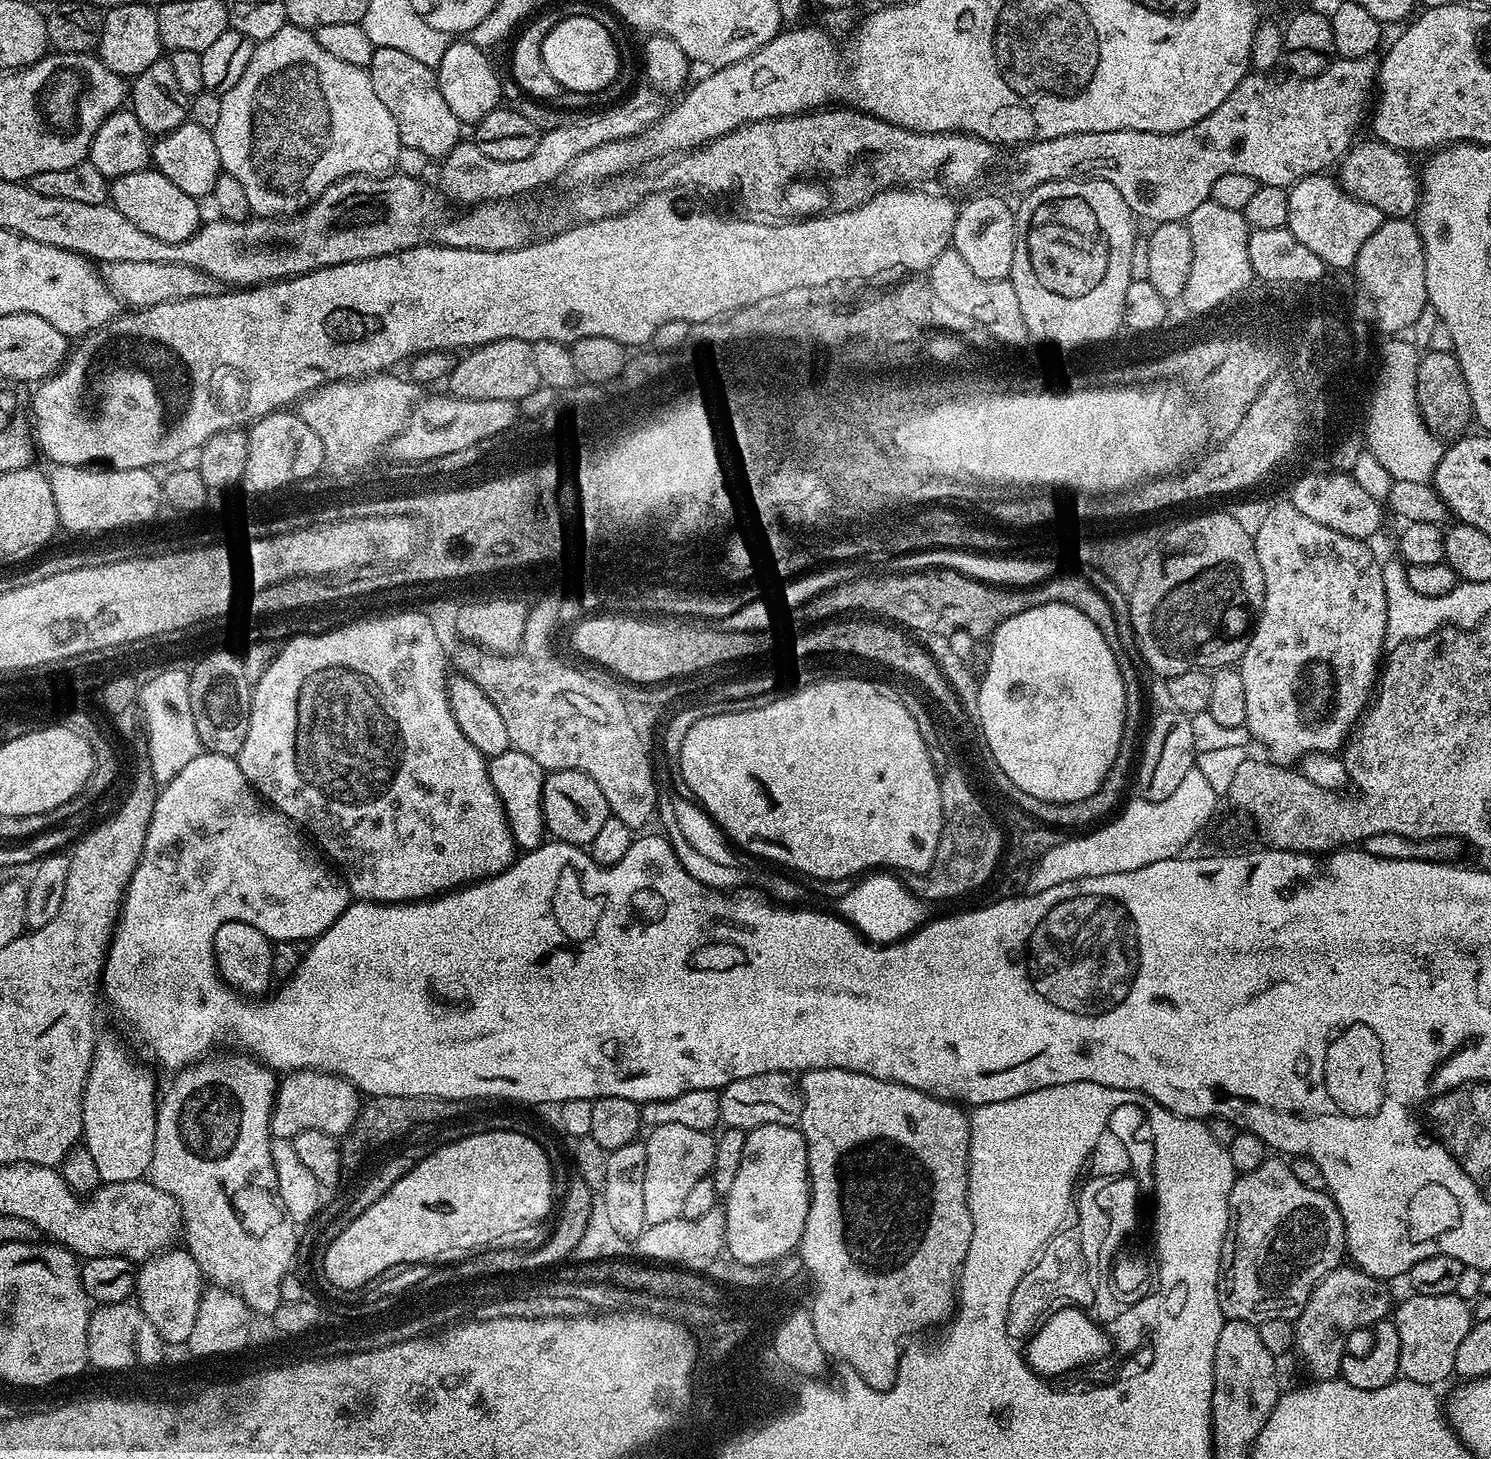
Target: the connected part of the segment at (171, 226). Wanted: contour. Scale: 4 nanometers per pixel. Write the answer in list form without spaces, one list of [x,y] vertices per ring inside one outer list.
[[[155,170],[115,177],[110,184],[110,203],[126,214],[138,230],[146,230],[150,238],[158,238],[167,244],[177,244],[190,238],[202,223],[197,197],[186,194],[186,190],[178,190],[170,178]]]

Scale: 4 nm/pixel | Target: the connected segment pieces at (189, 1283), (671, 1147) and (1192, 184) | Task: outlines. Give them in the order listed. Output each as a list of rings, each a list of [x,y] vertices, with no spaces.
[[[183,1247],[159,1252],[143,1261],[135,1273],[134,1296],[140,1305],[142,1314],[150,1318],[154,1330],[163,1338],[165,1345],[187,1345],[190,1330],[194,1330],[194,1318],[198,1318],[198,1306],[202,1295],[202,1273],[198,1262]]]
[[[658,1126],[646,1137],[646,1182],[642,1195],[646,1205],[645,1225],[666,1222],[680,1216],[682,1202],[690,1194],[694,1182],[709,1175],[714,1162],[716,1140],[712,1132],[689,1130],[686,1126]]]
[[[1372,56],[1354,58],[1353,60],[1336,58],[1333,59],[1329,68],[1322,70],[1322,74],[1317,76],[1276,75],[1249,74],[1245,76],[1242,83],[1228,95],[1226,102],[1222,102],[1222,106],[1218,106],[1218,110],[1214,110],[1202,122],[1194,122],[1194,126],[1190,126],[1186,130],[1178,130],[1177,132],[1139,132],[1138,130],[1087,132],[1086,134],[1066,134],[1062,138],[1029,142],[1017,151],[1020,153],[1016,156],[1016,180],[1024,187],[1024,190],[1031,190],[1051,180],[1101,180],[1102,182],[1110,182],[1110,186],[1114,186],[1114,190],[1118,190],[1118,194],[1122,194],[1126,206],[1130,206],[1133,217],[1139,218],[1141,221],[1143,221],[1142,219],[1152,220],[1151,222],[1156,224],[1165,224],[1171,220],[1187,221],[1188,216],[1194,214],[1197,206],[1202,206],[1202,202],[1210,199],[1214,182],[1218,182],[1218,178],[1222,178],[1222,174],[1246,174],[1246,178],[1254,178],[1257,185],[1269,184],[1270,186],[1282,186],[1291,189],[1292,185],[1296,184],[1303,176],[1315,176],[1331,169],[1328,167],[1332,163],[1333,167],[1343,157],[1344,153],[1352,147],[1358,136],[1356,131],[1359,130],[1360,123],[1363,120],[1365,123],[1366,113],[1369,111],[1370,101],[1374,96],[1374,85],[1378,80],[1378,64]]]

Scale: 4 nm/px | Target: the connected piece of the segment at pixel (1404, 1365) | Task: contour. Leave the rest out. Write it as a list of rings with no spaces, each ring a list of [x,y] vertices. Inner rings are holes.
[[[1408,1294],[1397,1308],[1395,1305],[1394,1323],[1398,1342],[1402,1342],[1400,1376],[1410,1382],[1440,1386],[1454,1373],[1454,1354],[1458,1354],[1458,1345],[1472,1329],[1474,1317],[1469,1301],[1454,1294]]]

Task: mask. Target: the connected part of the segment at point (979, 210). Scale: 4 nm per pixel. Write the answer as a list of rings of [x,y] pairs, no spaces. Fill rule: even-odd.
[[[976,196],[959,205],[951,247],[962,254],[962,259],[978,278],[1006,280],[1012,275],[1014,246],[1016,245],[1016,213],[1000,196]]]

